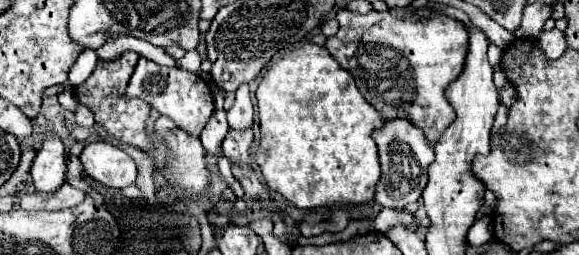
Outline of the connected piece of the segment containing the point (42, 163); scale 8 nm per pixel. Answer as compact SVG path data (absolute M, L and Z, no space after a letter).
M47 126L43 130L45 130L41 134L43 144L33 160L31 178L39 194L51 196L65 184L65 172L67 172L65 146L63 140L55 132L49 132Z

